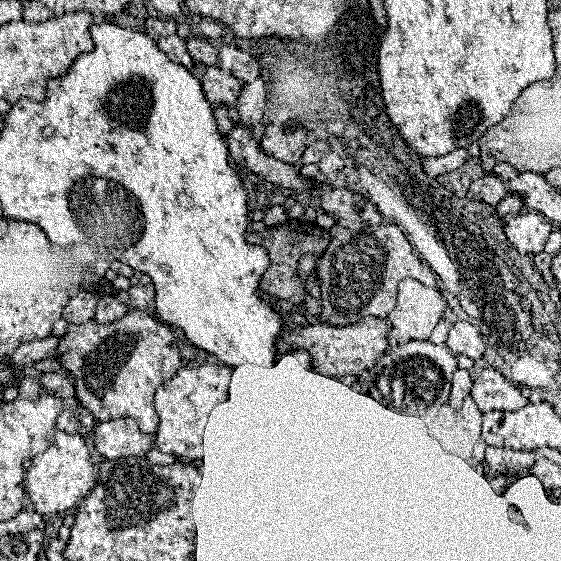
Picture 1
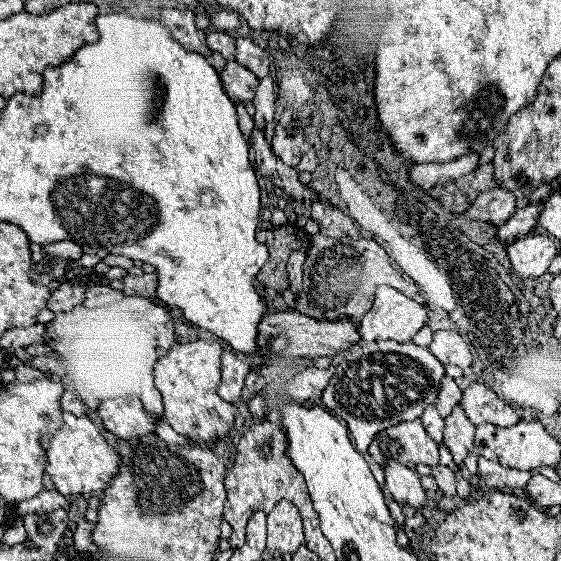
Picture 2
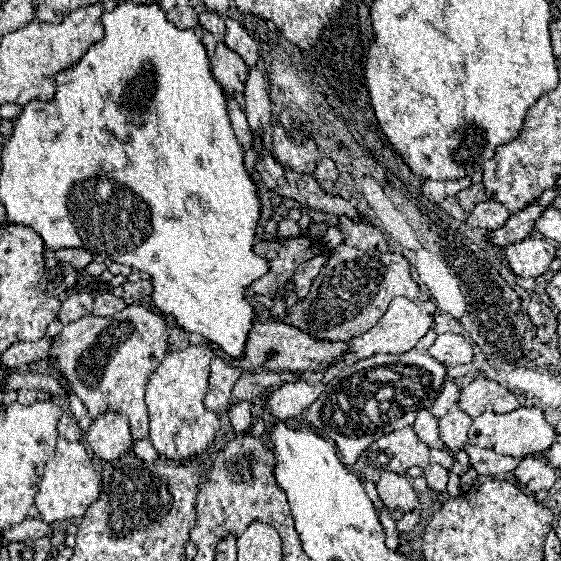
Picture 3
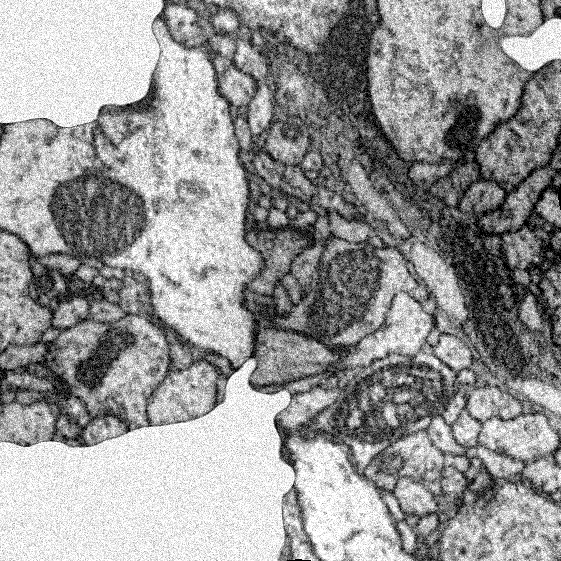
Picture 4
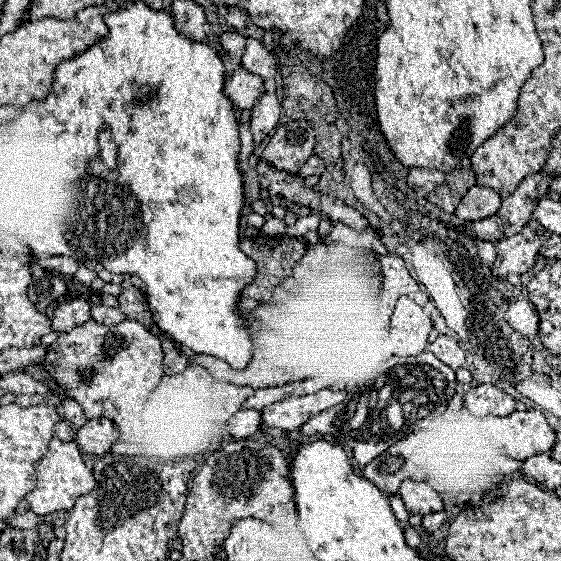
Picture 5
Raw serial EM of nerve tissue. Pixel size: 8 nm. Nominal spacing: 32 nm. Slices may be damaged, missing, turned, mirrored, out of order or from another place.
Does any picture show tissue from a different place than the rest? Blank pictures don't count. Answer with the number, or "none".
none

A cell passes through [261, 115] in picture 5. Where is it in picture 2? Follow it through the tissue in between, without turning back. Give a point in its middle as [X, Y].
[265, 102]

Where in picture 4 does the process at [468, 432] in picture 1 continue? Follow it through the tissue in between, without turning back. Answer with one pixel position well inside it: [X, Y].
[466, 429]

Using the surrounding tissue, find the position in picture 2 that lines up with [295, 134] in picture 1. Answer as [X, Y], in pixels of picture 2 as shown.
[295, 138]

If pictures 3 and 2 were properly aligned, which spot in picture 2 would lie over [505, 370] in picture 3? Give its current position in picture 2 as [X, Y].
[501, 380]

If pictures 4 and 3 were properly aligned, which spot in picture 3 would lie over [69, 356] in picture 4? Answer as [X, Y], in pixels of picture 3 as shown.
[71, 351]

